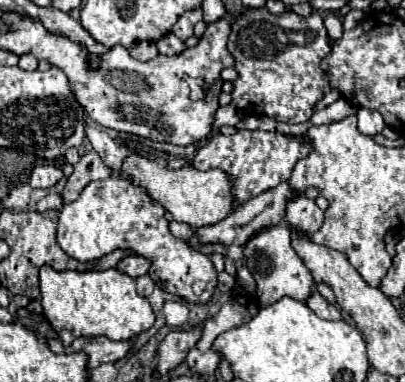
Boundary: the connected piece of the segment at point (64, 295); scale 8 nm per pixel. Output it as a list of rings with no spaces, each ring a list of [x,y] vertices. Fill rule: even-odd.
[[[50,266],[40,270],[40,292],[44,316],[58,332],[64,346],[70,346],[78,336],[106,336],[110,340],[130,340],[152,328],[156,316],[150,302],[136,292],[136,280],[110,270],[94,272],[56,272]]]

